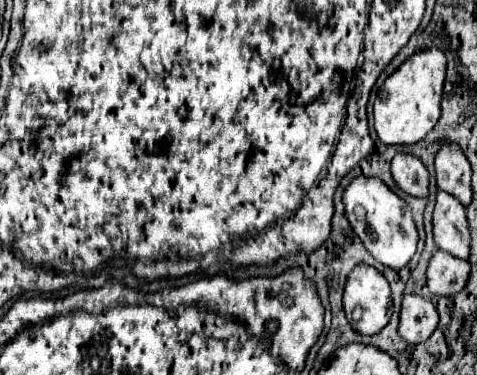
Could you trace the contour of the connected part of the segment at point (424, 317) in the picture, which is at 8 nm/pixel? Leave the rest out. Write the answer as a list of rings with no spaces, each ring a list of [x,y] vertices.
[[[405,295],[399,313],[397,333],[405,343],[423,343],[437,327],[439,315],[429,299],[419,295]]]

